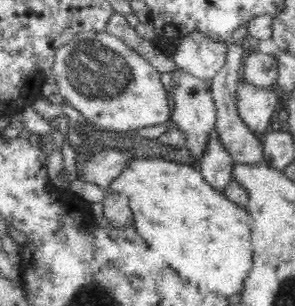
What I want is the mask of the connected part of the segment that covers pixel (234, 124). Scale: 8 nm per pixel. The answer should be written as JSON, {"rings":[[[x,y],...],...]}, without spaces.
{"rings":[[[239,43],[228,44],[228,55],[226,55],[226,65],[218,71],[211,79],[211,92],[217,107],[217,122],[215,123],[216,132],[219,139],[228,150],[228,154],[232,156],[235,163],[244,163],[248,165],[256,165],[256,163],[264,163],[264,147],[260,136],[252,132],[250,128],[242,120],[240,112],[238,112],[238,104],[236,104],[236,91],[238,91],[241,81],[241,68],[243,67],[242,46]]]}

